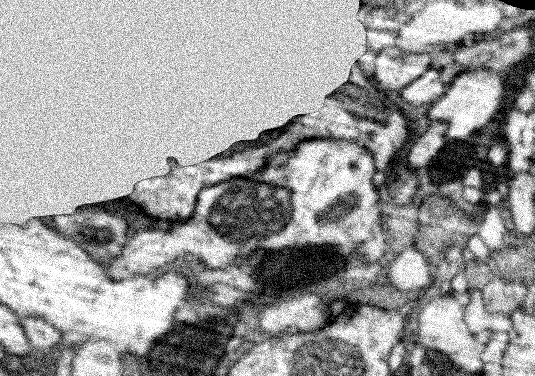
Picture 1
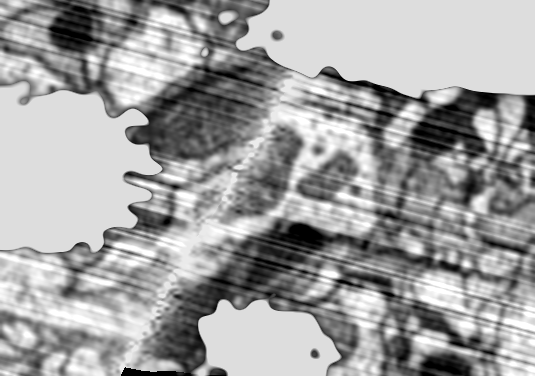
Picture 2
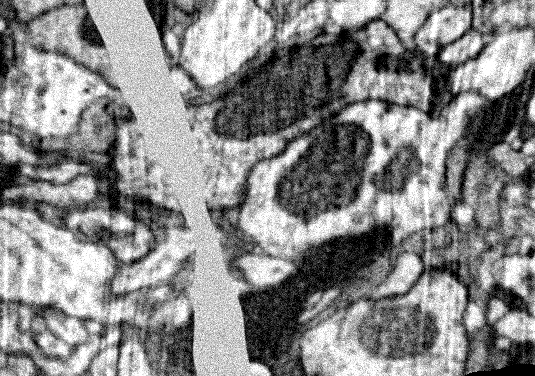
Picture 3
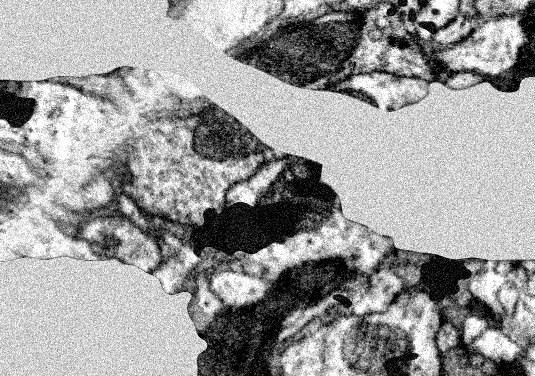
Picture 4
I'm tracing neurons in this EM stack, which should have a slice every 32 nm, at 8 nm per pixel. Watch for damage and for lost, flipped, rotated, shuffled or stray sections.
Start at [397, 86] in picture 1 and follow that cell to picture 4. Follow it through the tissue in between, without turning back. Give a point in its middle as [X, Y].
[444, 7]

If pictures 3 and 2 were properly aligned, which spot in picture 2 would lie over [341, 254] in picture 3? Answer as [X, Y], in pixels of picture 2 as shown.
[260, 257]

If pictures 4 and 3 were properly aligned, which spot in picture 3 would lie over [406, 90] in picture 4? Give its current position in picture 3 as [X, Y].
[400, 120]

